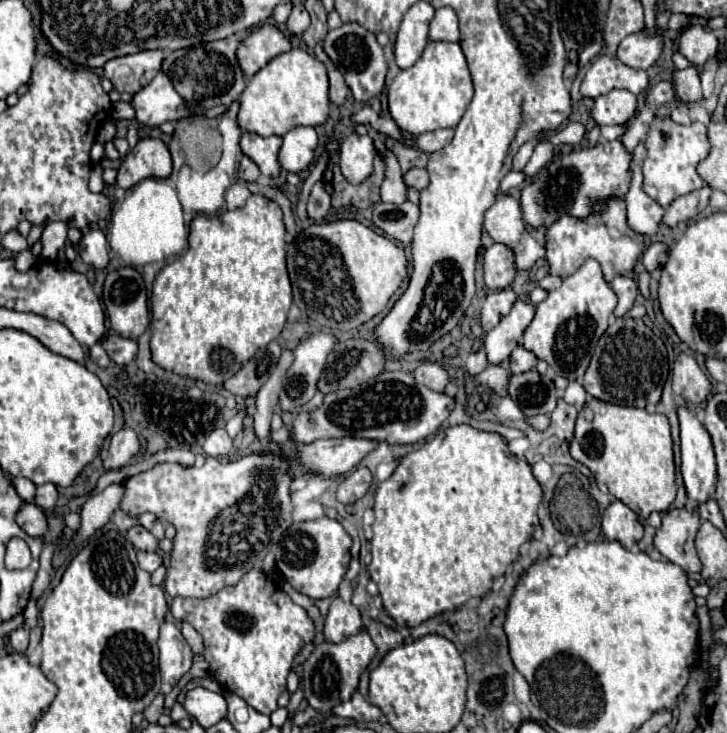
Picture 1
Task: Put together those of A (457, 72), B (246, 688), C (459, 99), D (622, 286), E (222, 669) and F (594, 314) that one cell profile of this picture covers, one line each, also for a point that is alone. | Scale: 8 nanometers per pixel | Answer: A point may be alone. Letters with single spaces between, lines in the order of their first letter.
A C
B E
D
F

